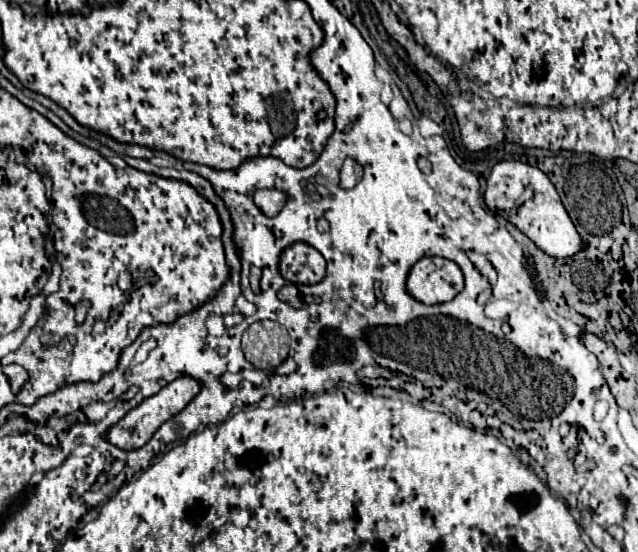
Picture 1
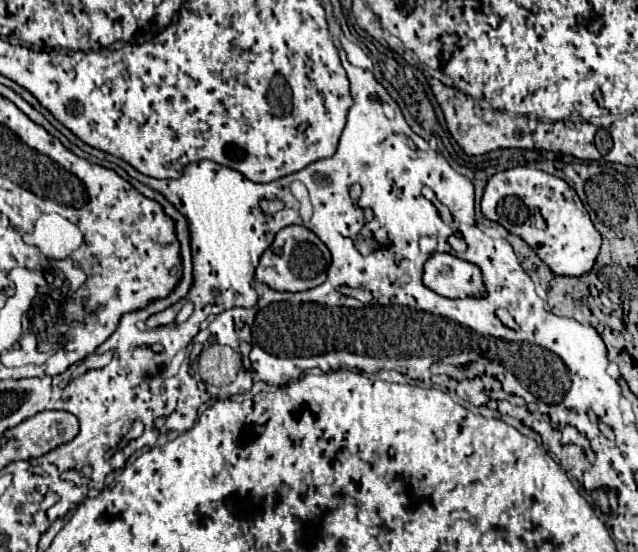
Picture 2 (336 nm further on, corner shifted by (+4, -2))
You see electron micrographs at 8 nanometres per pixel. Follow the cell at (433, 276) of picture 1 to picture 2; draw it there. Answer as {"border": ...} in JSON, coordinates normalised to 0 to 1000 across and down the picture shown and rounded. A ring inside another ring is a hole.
{"border":[[[682,457],[666,478],[663,514],[697,540],[757,540],[763,533],[751,482],[710,460]]]}

